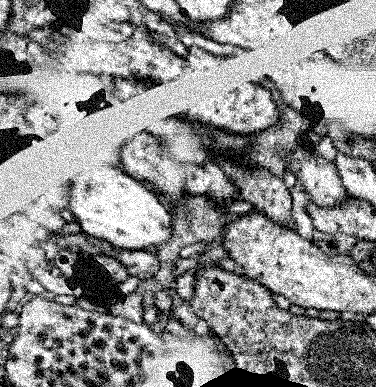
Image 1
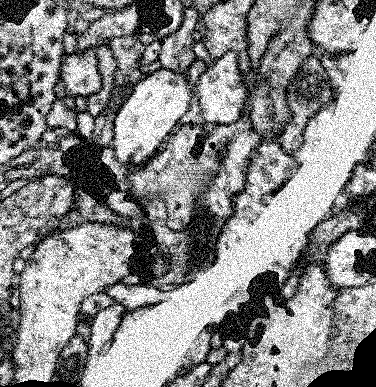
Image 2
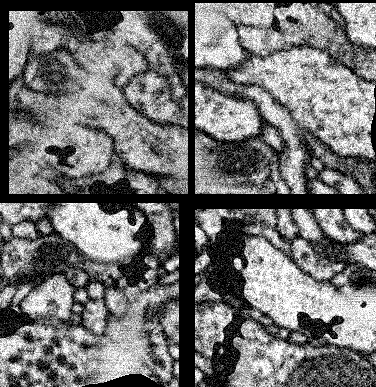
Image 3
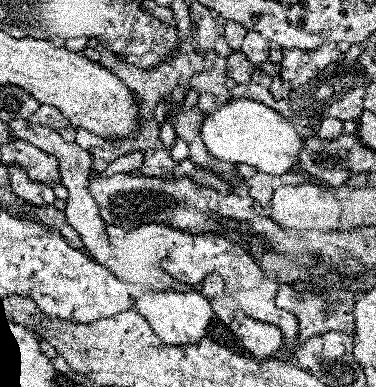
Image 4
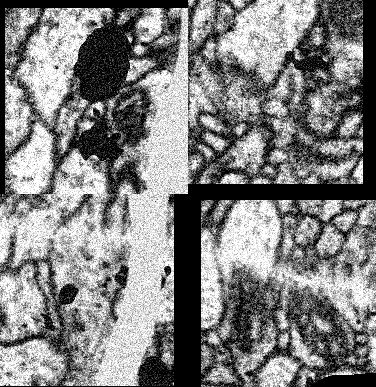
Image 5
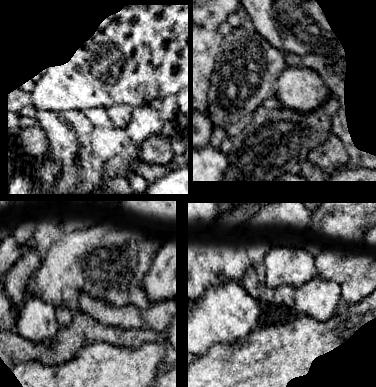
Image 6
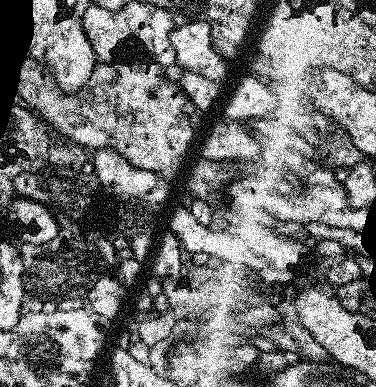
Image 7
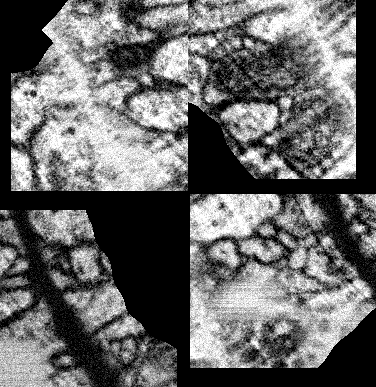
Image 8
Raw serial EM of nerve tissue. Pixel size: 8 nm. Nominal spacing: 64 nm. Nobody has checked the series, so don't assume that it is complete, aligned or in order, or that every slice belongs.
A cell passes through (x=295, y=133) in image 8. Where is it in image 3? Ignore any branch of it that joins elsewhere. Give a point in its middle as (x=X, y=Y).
(x=23, y=261)

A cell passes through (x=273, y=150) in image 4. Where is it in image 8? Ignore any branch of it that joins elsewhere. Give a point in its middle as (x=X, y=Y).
(x=239, y=206)

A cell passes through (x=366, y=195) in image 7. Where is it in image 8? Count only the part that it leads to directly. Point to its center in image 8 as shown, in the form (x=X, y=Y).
(x=84, y=257)

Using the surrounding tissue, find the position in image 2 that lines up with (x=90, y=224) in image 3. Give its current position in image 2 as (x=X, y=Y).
(x=145, y=117)

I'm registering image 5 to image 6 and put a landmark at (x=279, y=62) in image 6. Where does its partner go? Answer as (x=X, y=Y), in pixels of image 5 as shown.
(x=307, y=371)

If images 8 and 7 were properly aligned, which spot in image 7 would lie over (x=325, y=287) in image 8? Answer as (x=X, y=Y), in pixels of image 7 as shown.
(x=158, y=372)

